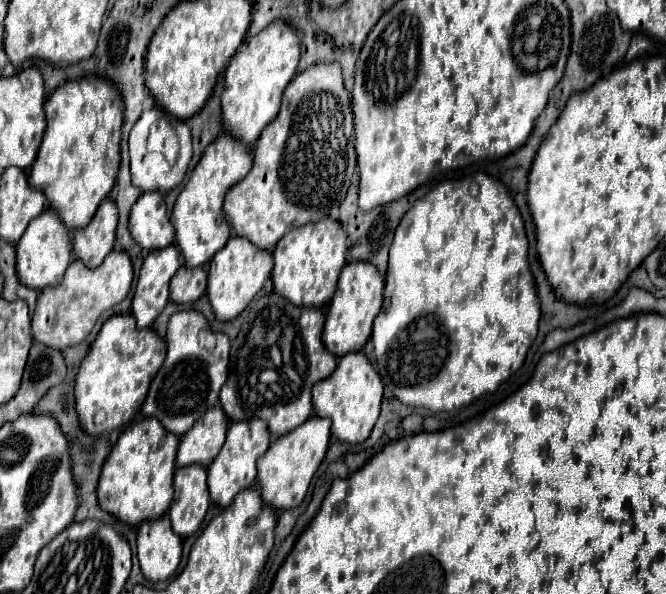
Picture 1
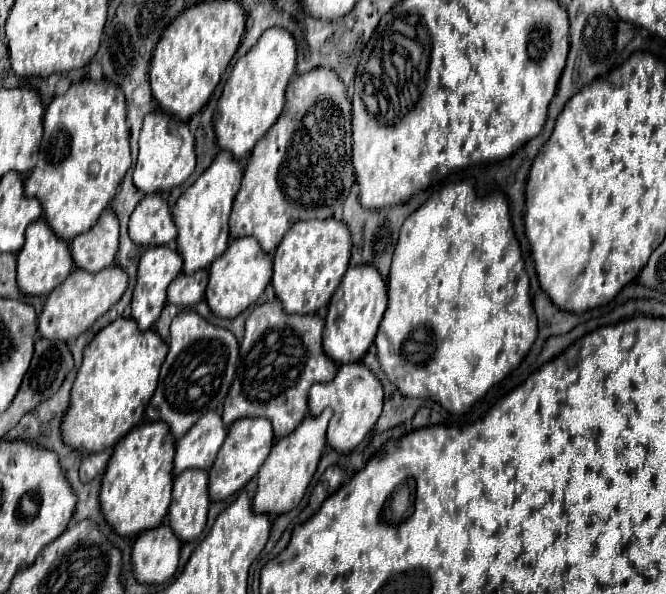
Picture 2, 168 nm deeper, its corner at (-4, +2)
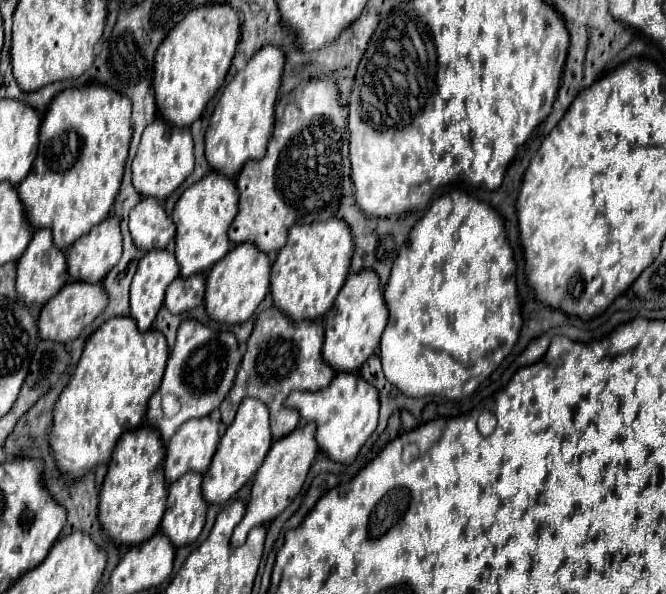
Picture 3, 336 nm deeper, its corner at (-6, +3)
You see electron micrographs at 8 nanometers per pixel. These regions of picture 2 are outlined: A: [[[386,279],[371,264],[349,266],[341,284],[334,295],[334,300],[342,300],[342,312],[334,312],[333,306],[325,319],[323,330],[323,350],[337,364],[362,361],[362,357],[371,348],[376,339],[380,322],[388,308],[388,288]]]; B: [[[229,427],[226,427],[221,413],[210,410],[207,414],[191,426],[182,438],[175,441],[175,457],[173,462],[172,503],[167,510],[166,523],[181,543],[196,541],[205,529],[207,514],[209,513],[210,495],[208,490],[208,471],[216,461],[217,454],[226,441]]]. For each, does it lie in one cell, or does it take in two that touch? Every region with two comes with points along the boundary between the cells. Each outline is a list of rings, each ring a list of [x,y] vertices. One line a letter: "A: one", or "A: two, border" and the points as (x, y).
A: one
B: two, border (207, 471), (197, 467), (189, 467), (175, 476)

